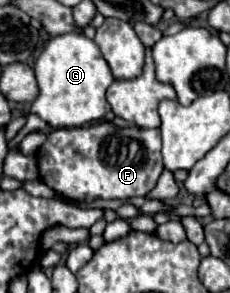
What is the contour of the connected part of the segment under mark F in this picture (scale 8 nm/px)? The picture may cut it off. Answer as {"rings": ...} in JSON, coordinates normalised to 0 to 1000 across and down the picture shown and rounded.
{"rings":[[[487,420],[235,440],[157,529],[165,611],[339,686],[626,672],[713,584],[696,502],[696,440],[522,440]]]}

